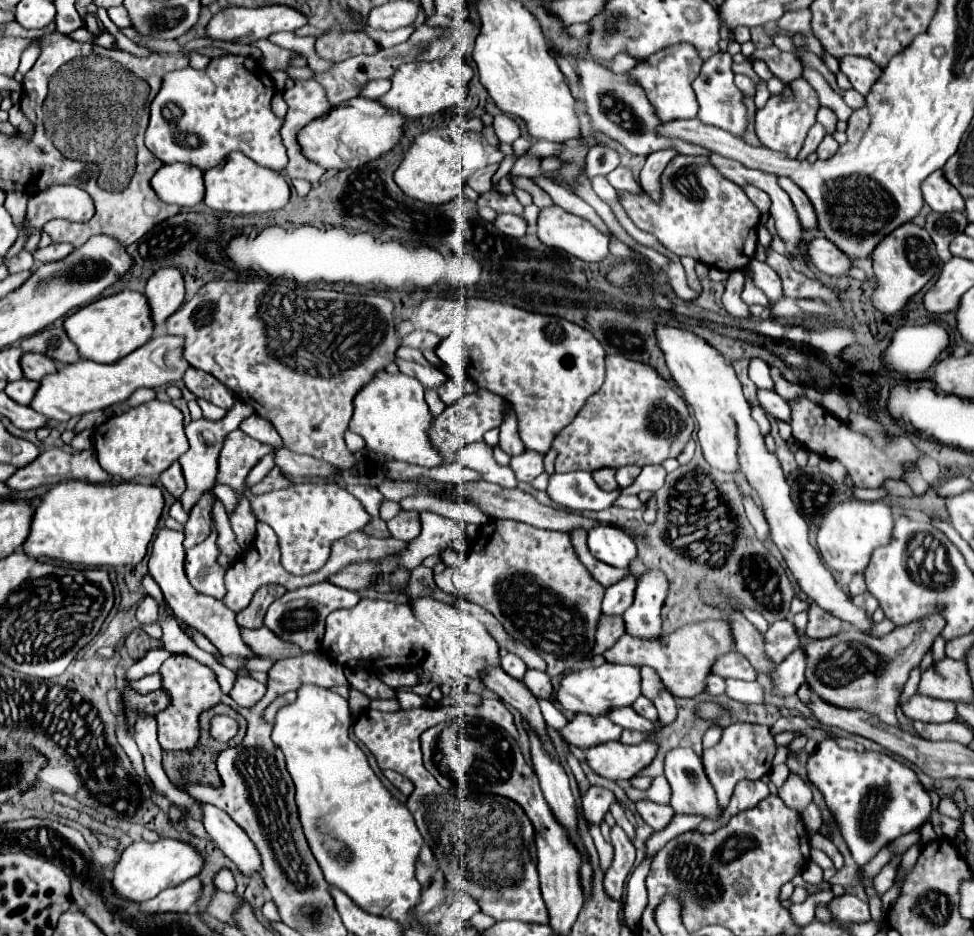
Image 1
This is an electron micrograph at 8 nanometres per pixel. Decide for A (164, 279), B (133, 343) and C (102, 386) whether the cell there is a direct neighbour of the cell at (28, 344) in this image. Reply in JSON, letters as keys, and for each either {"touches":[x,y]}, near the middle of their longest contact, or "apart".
{"A":"apart","B":{"touches":[71,341]},"C":{"touches":[70,363]}}

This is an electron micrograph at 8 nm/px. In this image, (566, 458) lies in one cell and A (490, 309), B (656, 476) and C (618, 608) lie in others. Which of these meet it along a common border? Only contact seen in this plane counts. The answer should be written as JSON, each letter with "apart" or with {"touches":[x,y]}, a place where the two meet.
{"A":{"touches":[584,402]},"B":{"touches":[651,464]},"C":"apart"}

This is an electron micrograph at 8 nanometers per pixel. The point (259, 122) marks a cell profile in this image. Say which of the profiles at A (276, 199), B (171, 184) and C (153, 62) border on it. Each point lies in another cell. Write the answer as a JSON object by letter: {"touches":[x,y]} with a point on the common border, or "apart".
{"A":{"touches":[249,158]},"B":{"touches":[184,162]},"C":{"touches":[168,72]}}

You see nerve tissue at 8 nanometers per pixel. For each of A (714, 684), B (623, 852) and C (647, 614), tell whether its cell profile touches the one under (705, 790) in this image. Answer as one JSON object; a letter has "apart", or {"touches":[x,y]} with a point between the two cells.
{"A":"apart","B":"apart","C":"apart"}

